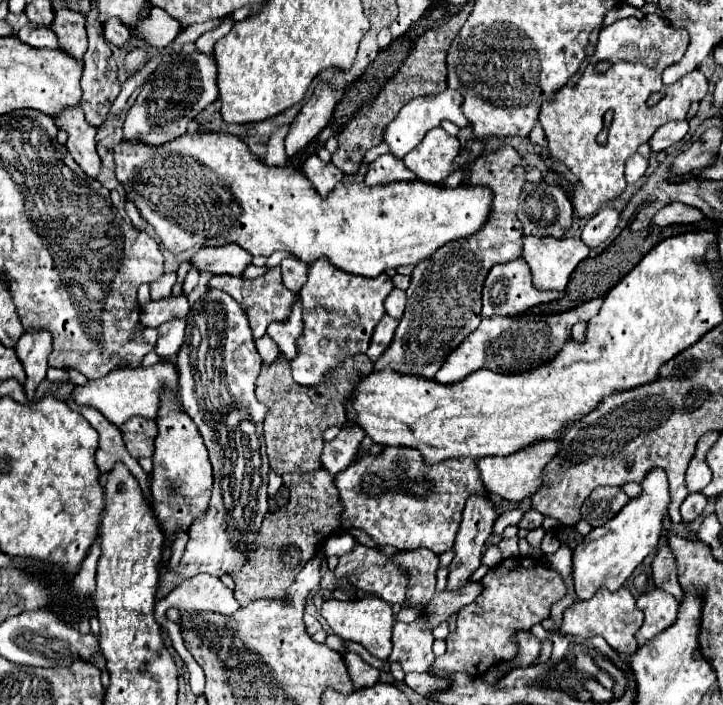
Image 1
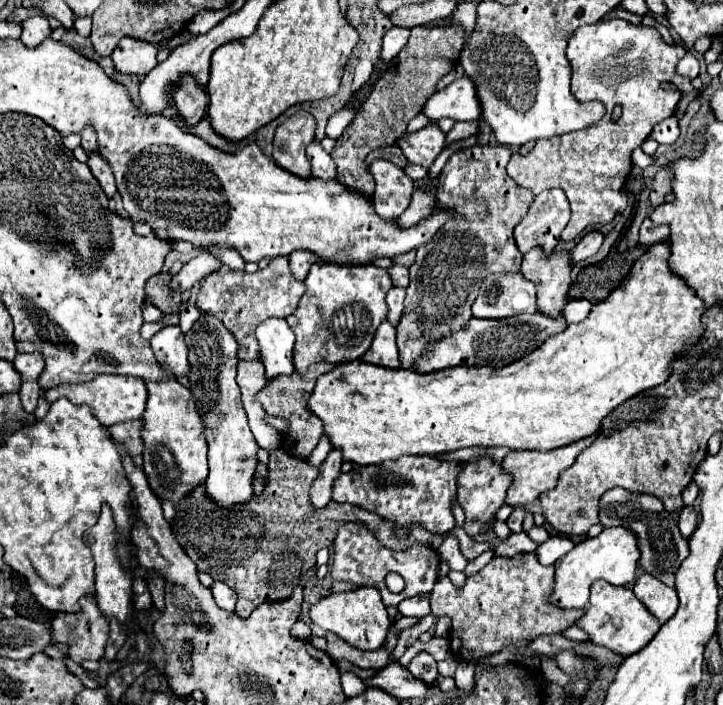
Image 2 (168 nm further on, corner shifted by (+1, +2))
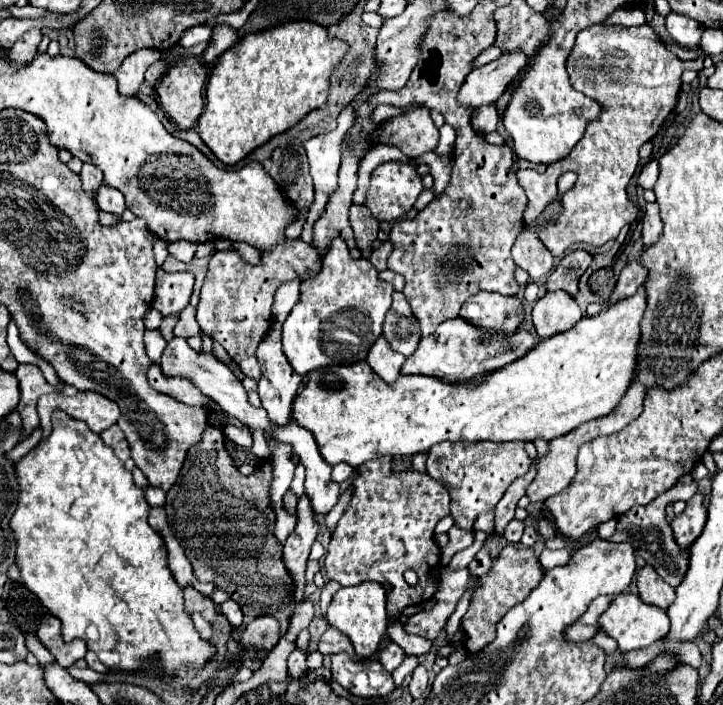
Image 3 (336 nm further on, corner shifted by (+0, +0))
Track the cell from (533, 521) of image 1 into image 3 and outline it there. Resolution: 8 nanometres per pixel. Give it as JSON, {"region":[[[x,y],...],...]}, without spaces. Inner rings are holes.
{"region":[[[513,519],[513,521],[507,523],[507,529],[505,529],[503,537],[505,537],[509,543],[519,543],[519,539],[521,539],[521,535],[523,535],[523,529],[525,529],[525,525],[523,525],[521,521]]]}

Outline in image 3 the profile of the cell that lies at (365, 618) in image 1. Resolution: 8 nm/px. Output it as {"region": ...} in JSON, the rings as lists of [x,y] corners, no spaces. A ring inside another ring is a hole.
{"region":[[[365,581],[355,587],[343,587],[333,595],[333,601],[325,613],[325,619],[331,627],[345,633],[359,657],[371,657],[377,651],[381,637],[387,631],[387,601],[385,591],[375,581]]]}

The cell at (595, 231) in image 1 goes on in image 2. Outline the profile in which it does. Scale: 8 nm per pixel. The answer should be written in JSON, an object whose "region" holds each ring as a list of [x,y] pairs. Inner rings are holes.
{"region":[[[590,231],[570,251],[570,265],[574,267],[576,263],[580,263],[580,261],[584,261],[584,259],[588,259],[592,255],[596,255],[598,249],[600,249],[600,245],[602,245],[602,235],[598,231]]]}

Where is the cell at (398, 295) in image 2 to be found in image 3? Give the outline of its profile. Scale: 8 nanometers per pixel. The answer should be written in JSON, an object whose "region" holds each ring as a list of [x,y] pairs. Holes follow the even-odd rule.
{"region":[[[397,291],[393,293],[393,305],[387,313],[383,335],[387,337],[391,349],[403,353],[405,357],[409,357],[421,341],[419,323],[415,321],[403,293],[397,293]]]}

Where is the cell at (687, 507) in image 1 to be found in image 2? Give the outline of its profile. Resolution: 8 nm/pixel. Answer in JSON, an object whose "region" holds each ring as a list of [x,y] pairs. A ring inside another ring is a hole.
{"region":[[[684,507],[680,511],[680,519],[678,519],[678,527],[684,539],[690,539],[690,535],[694,533],[694,529],[698,527],[698,515],[692,507]]]}

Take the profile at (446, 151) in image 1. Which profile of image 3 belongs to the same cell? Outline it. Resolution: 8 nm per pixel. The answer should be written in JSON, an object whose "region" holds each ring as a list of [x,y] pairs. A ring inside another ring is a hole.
{"region":[[[421,107],[401,117],[391,117],[383,125],[385,145],[399,147],[407,157],[419,157],[435,151],[439,143],[439,131],[429,117],[429,109]]]}

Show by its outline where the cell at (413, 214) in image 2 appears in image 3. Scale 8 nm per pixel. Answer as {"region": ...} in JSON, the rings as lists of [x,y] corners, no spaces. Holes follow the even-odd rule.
{"region":[[[391,241],[381,243],[377,249],[373,249],[373,253],[371,253],[369,261],[371,261],[371,263],[373,263],[373,265],[379,269],[379,271],[387,269],[387,259],[389,259],[389,255],[391,255],[391,249],[393,249]]]}

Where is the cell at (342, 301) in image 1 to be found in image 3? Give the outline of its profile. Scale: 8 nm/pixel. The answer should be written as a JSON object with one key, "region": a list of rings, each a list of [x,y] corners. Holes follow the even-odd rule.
{"region":[[[335,239],[331,251],[323,257],[321,271],[301,283],[301,297],[289,317],[283,321],[283,353],[289,359],[291,367],[299,375],[307,375],[313,369],[327,365],[353,365],[363,361],[377,341],[383,329],[383,321],[391,307],[393,287],[385,281],[379,281],[377,269],[367,259],[353,259],[347,245],[341,239]]]}

